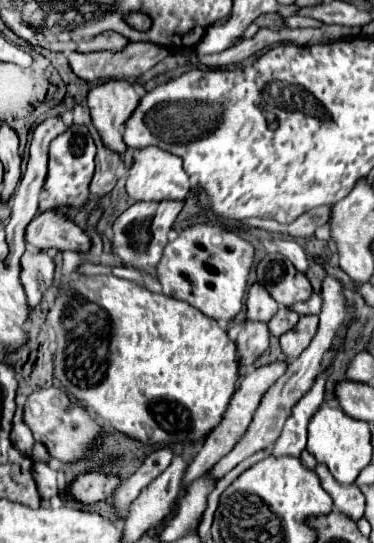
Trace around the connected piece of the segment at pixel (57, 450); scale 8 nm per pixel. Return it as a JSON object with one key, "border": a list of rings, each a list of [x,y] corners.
{"border":[[[54,386],[36,390],[28,396],[24,404],[24,422],[32,430],[34,438],[48,448],[50,456],[58,458],[60,462],[74,462],[82,458],[84,448],[90,446],[94,438],[104,430],[100,420],[90,418],[88,412],[80,404],[70,402],[70,398]]]}

